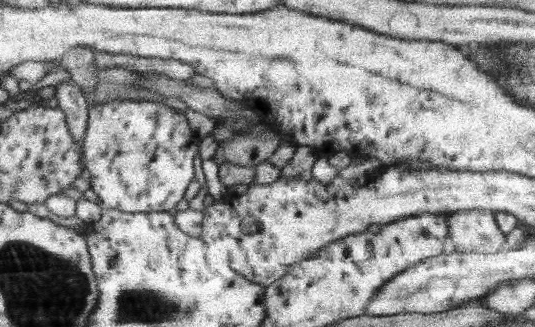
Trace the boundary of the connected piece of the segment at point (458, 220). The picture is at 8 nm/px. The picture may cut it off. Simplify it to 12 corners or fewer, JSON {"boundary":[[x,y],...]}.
{"boundary":[[495,212],[449,213],[455,251],[495,254],[506,234]]}

